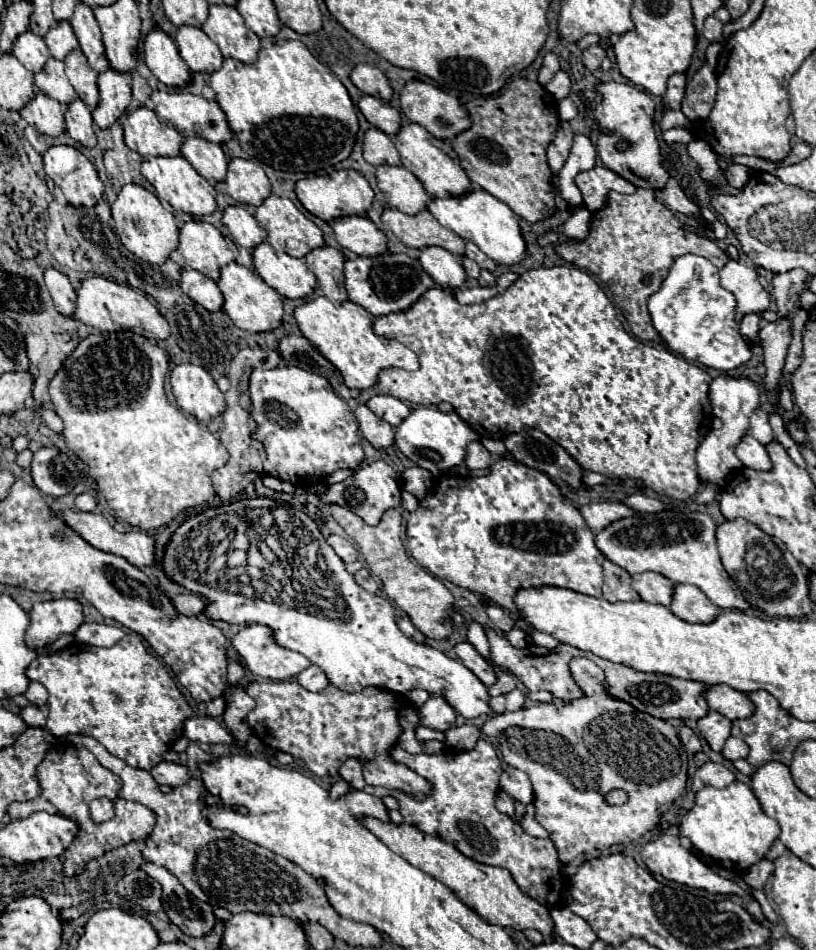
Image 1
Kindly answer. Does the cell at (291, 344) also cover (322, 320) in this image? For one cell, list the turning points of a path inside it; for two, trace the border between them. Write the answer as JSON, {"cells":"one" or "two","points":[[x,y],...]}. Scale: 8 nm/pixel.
{"cells":"two","points":[[301,334],[340,371],[344,378],[344,383],[350,389],[361,390]]}

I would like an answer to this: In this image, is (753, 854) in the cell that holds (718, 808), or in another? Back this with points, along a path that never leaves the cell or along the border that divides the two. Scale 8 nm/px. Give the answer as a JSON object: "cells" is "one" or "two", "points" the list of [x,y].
{"cells":"one","points":[[728,834]]}

